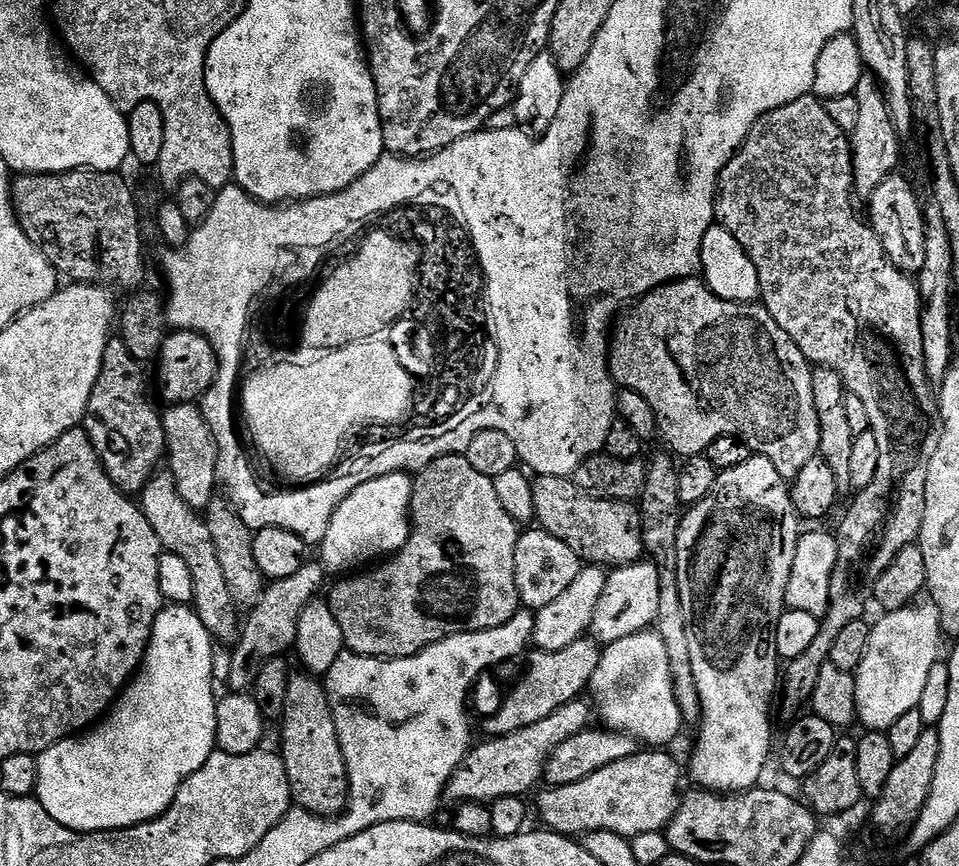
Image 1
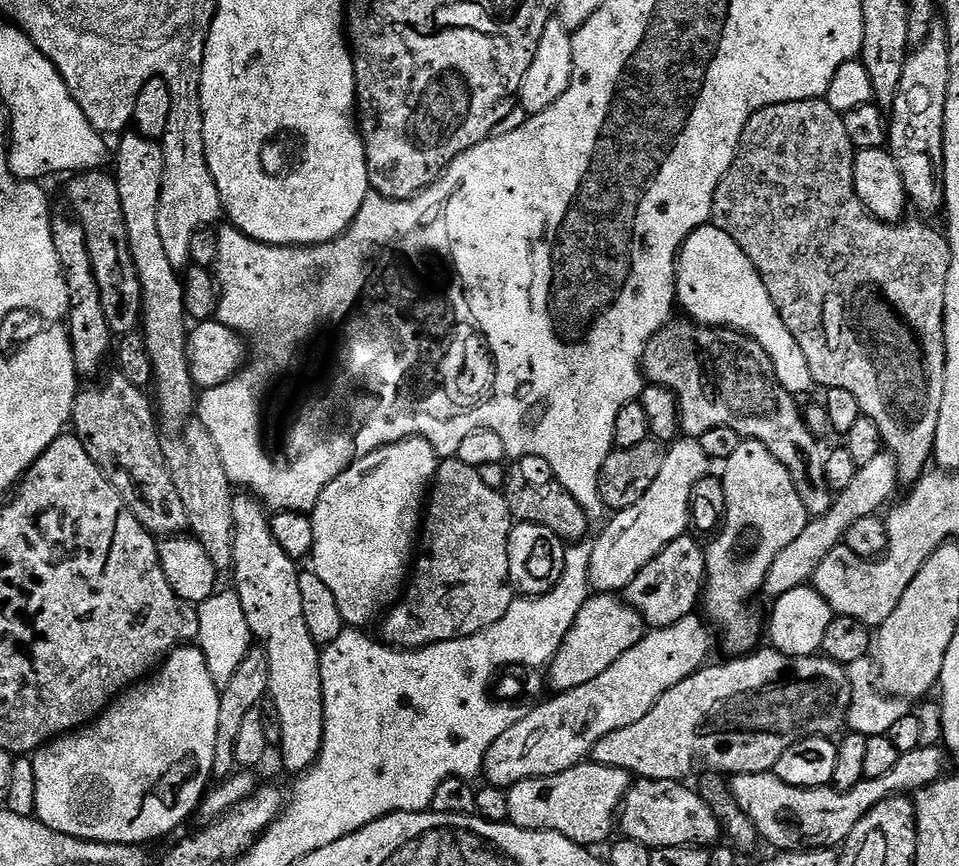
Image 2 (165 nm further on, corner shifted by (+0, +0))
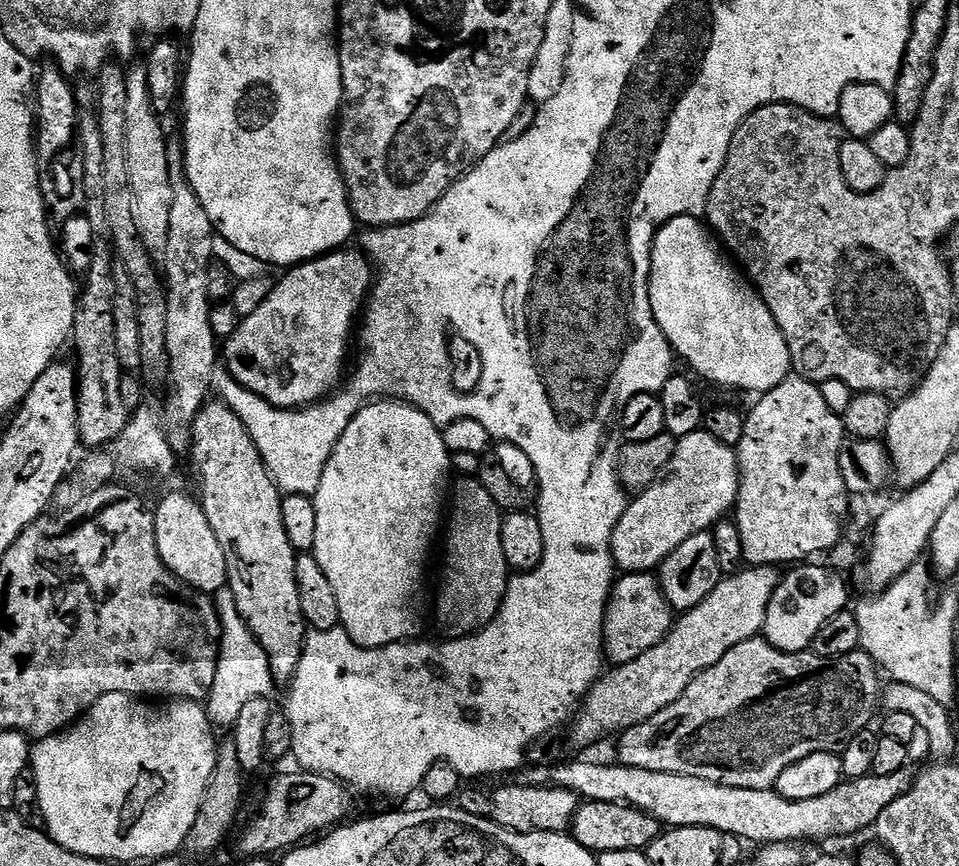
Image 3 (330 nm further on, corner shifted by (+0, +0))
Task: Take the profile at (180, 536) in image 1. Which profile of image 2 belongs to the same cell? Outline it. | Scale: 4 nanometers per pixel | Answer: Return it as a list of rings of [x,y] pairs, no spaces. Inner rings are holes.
[[[112,374],[109,380],[103,380],[96,382],[101,384],[96,384],[93,388],[81,387],[77,391],[70,421],[75,436],[80,439],[82,446],[86,446],[86,454],[94,458],[98,470],[102,470],[102,474],[112,483],[114,490],[118,490],[118,494],[124,499],[134,518],[142,522],[147,532],[157,538],[183,533],[188,528],[186,506],[182,506],[182,498],[178,498],[178,490],[174,490],[174,480],[170,478],[170,470],[164,461],[162,436],[156,433],[158,416],[149,393],[126,382],[126,378],[122,378],[119,374]]]

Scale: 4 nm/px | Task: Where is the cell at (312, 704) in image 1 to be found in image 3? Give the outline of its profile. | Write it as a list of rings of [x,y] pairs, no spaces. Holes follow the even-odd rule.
[[[219,402],[205,403],[197,414],[190,431],[192,438],[192,468],[200,475],[198,499],[218,542],[222,542],[222,554],[226,554],[228,582],[226,587],[234,594],[236,609],[254,638],[262,646],[277,685],[287,685],[298,670],[298,662],[304,653],[306,625],[302,614],[302,602],[298,602],[298,578],[296,557],[290,546],[286,530],[282,526],[282,493],[272,481],[268,468],[254,446],[254,438],[242,426],[242,418],[228,406]]]

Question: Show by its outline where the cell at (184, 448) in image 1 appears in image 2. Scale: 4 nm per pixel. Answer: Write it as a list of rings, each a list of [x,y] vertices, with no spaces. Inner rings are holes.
[[[135,130],[125,131],[119,140],[120,149],[114,152],[114,175],[118,198],[122,198],[130,254],[134,258],[142,290],[142,335],[156,371],[154,404],[163,423],[165,420],[168,424],[183,426],[193,419],[197,411],[198,389],[192,380],[192,367],[188,365],[190,319],[184,301],[184,280],[181,273],[170,266],[170,258],[158,234],[158,198],[164,181],[164,149],[157,141],[147,140]]]

